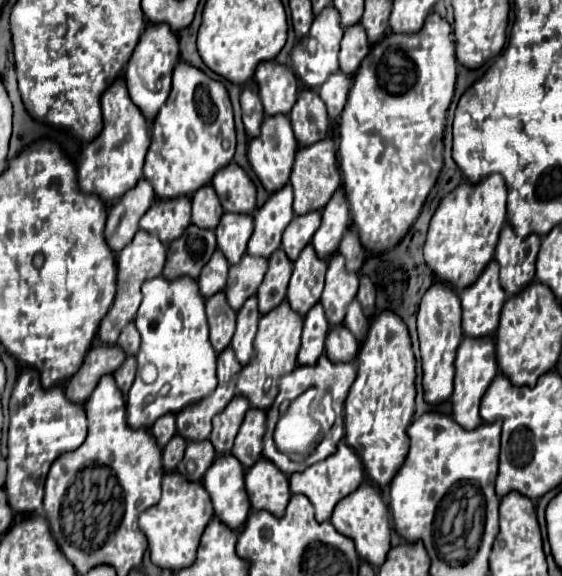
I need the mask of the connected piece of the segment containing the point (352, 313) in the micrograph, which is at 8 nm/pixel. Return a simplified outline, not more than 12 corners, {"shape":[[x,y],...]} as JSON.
{"shape":[[357,300],[349,304],[343,324],[359,342],[369,332]]}

